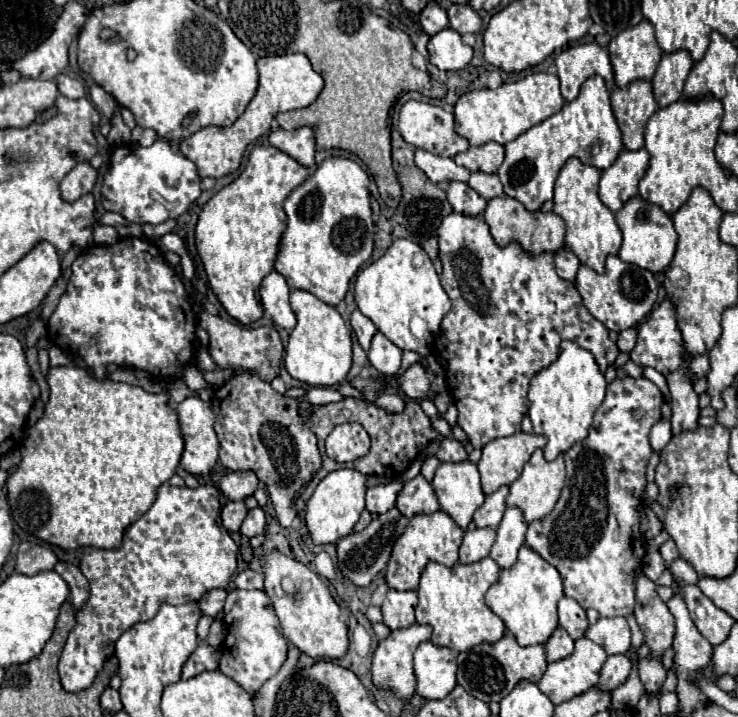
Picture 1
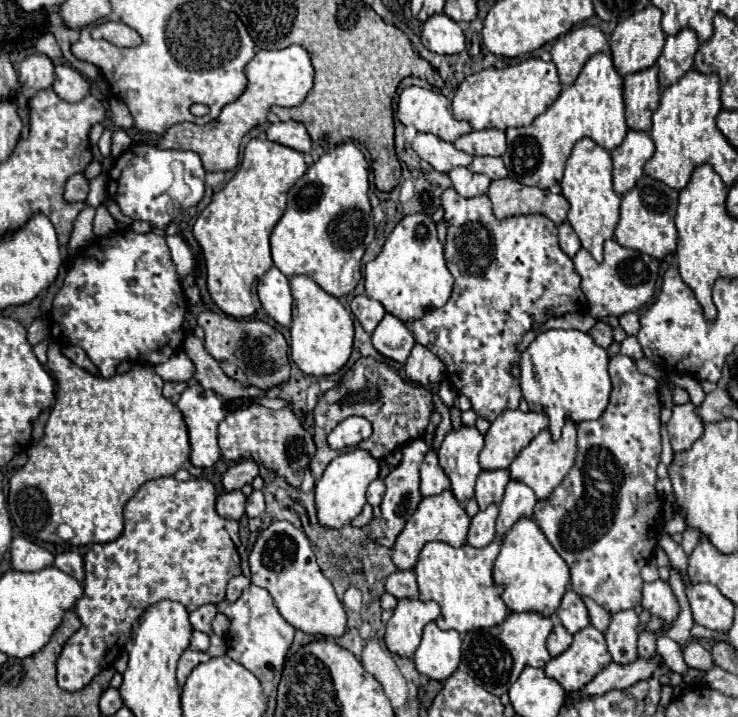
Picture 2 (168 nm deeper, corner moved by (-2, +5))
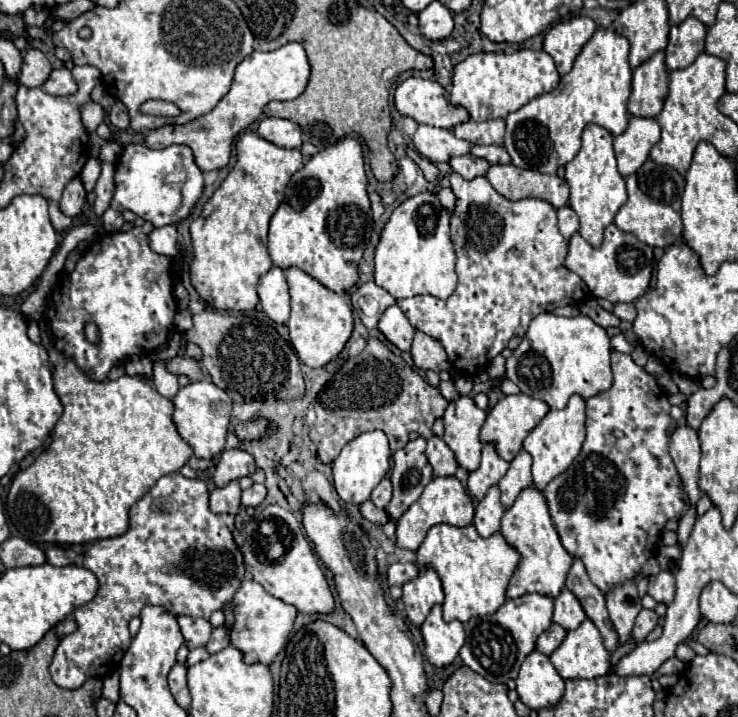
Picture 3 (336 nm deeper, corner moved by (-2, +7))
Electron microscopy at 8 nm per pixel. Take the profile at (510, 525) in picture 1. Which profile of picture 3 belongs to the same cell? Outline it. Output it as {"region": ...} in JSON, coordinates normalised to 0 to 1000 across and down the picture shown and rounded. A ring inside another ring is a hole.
{"region":[[[705,629],[696,637],[696,643],[691,646],[688,660],[678,668],[675,679],[680,685],[680,696],[678,699],[680,699],[683,710],[691,710],[691,704],[696,704],[696,699],[705,690],[707,682],[724,679],[718,651],[721,651],[721,637],[713,629]]]}

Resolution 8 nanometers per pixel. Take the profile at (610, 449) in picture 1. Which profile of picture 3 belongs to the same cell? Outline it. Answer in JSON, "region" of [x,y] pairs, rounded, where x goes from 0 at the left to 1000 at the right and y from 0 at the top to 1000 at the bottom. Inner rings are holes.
{"region":[[[829,492],[829,520],[832,520],[832,534],[829,540],[821,545],[821,548],[813,548],[808,554],[799,554],[794,559],[794,615],[789,621],[789,629],[783,632],[783,637],[778,640],[778,646],[764,657],[759,660],[753,668],[748,668],[740,682],[734,685],[737,693],[740,693],[740,702],[743,702],[743,710],[745,710],[745,721],[751,727],[751,735],[759,746],[759,755],[764,760],[764,766],[775,774],[775,777],[783,777],[794,796],[797,796],[797,805],[799,810],[821,830],[827,821],[832,821],[835,816],[843,816],[843,810],[862,810],[864,802],[870,799],[870,791],[873,785],[889,774],[889,766],[892,766],[892,755],[900,732],[908,727],[908,724],[921,724],[921,718],[927,718],[930,713],[930,704],[924,699],[924,685],[921,685],[921,676],[919,676],[919,657],[913,651],[913,643],[905,632],[905,618],[908,618],[908,609],[905,609],[905,593],[908,593],[908,562],[905,562],[905,551],[902,545],[889,534],[889,529],[883,523],[878,523],[870,512],[864,512],[854,495],[848,492]]]}

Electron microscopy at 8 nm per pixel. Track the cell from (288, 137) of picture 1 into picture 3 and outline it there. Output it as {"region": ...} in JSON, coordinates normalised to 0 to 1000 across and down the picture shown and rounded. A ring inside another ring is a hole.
{"region":[[[360,163],[352,169],[350,177],[352,191],[360,197],[388,205],[388,208],[404,208],[409,202],[409,180],[404,172],[396,172],[390,166],[374,166],[374,163]]]}

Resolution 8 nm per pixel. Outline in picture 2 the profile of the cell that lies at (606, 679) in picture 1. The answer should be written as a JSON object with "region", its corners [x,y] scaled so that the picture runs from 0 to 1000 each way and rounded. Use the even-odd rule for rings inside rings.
{"region":[[[859,849],[837,852],[829,858],[829,869],[821,880],[821,897],[832,925],[851,927],[851,925],[859,925],[859,919],[864,919],[864,911],[862,911],[864,869],[867,869],[864,855]]]}

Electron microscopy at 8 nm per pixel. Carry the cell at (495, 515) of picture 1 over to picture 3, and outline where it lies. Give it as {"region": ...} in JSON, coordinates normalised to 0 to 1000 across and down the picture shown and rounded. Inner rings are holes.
{"region":[[[656,621],[650,651],[642,660],[634,662],[634,682],[637,682],[637,688],[650,699],[664,679],[675,676],[675,671],[686,662],[688,651],[691,649],[672,635],[667,621]]]}

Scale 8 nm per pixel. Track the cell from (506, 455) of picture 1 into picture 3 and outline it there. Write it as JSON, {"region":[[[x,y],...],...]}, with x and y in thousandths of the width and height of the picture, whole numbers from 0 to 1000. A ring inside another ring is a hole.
{"region":[[[710,548],[680,554],[669,565],[669,570],[661,576],[661,584],[659,584],[659,590],[656,590],[653,601],[650,601],[650,615],[669,621],[675,637],[680,637],[683,643],[694,643],[702,635],[702,629],[707,626],[707,615],[713,612],[713,607],[737,584],[743,570],[745,568],[737,559],[715,554]]]}

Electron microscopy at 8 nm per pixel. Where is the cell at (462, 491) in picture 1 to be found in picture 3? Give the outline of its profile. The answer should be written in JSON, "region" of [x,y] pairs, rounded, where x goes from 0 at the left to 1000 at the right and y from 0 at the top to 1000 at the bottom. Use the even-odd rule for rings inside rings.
{"region":[[[621,554],[602,576],[602,615],[615,629],[626,654],[640,660],[650,646],[650,598],[659,587],[659,573],[640,562],[640,554]]]}

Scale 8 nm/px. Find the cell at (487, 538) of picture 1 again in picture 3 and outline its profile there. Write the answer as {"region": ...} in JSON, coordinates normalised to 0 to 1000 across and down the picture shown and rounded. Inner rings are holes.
{"region":[[[664,679],[659,693],[648,702],[640,732],[645,735],[650,749],[664,749],[678,741],[678,724],[680,724],[683,707],[678,704],[678,685],[675,679]]]}

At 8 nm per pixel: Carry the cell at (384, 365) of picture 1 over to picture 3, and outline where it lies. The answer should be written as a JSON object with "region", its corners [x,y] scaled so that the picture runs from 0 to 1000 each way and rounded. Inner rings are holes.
{"region":[[[531,425],[520,434],[520,439],[512,448],[512,459],[520,464],[520,470],[534,478],[542,490],[556,490],[556,478],[561,470],[561,456],[550,445],[550,439],[542,434],[539,425]]]}

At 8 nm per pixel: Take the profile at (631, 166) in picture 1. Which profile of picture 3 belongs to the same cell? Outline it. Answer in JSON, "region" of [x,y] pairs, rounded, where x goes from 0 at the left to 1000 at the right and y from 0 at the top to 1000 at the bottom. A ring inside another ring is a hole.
{"region":[[[854,163],[851,180],[832,191],[832,213],[843,247],[862,241],[878,222],[881,208],[894,197],[894,174],[889,166]]]}

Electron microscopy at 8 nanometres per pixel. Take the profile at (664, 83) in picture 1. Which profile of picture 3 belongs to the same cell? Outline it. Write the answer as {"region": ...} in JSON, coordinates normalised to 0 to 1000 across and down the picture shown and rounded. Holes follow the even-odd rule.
{"region":[[[932,24],[927,32],[908,40],[905,66],[902,66],[902,96],[916,99],[927,96],[954,71],[957,35],[943,24]]]}

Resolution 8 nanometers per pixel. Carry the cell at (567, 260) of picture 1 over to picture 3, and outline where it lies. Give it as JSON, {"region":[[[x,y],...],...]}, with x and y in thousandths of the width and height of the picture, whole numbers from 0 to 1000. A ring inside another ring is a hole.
{"region":[[[767,286],[762,291],[756,291],[756,314],[759,314],[759,325],[767,336],[772,336],[772,331],[783,322],[783,300]]]}

